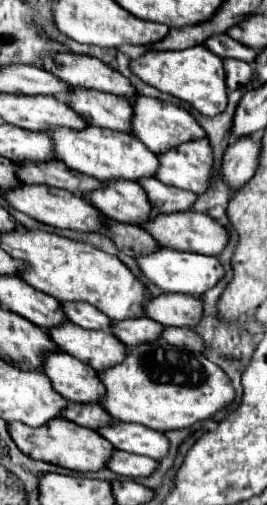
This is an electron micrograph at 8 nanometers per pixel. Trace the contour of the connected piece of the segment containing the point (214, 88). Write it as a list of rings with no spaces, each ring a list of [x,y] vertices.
[[[204,44],[186,50],[146,50],[130,62],[130,68],[150,86],[192,104],[204,116],[216,116],[226,110],[228,92],[224,64],[222,58],[212,54]]]

